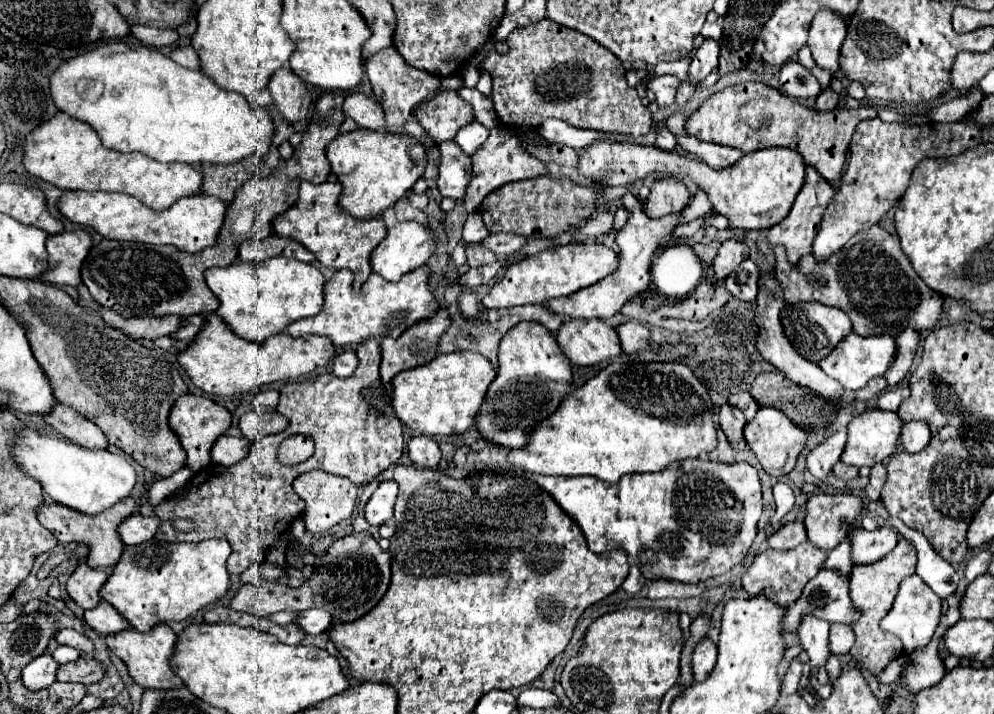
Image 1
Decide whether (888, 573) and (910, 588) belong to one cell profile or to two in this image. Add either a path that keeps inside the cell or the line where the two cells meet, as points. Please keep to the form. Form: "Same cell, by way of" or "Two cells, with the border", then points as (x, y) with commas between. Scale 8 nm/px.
Two cells, with the border (904, 653), (902, 641), (897, 636), (894, 636), (894, 634), (882, 630), (880, 624), (882, 618), (892, 609), (902, 580), (915, 573)

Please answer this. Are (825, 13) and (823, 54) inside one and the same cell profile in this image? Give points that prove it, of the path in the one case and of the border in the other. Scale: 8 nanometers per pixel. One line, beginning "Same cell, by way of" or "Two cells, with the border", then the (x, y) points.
Same cell, by way of (816, 35)

